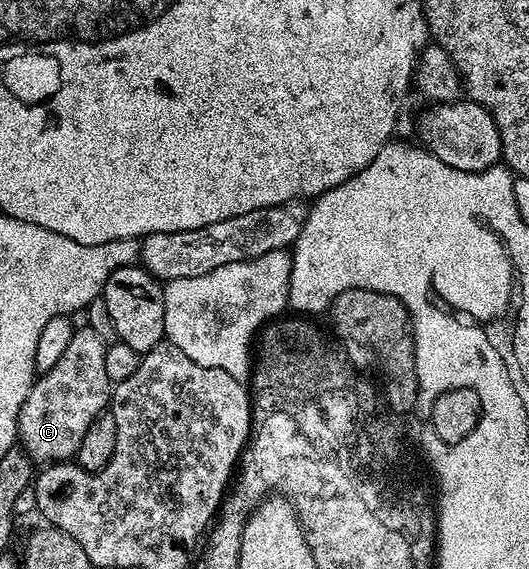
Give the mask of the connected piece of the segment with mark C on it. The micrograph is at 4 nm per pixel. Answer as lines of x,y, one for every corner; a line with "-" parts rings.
77,328
58,363
33,380
16,428
19,444
33,462
71,462
82,447
82,435
86,435
90,423
109,408
114,382
106,375
107,350
106,342
98,339
92,329

